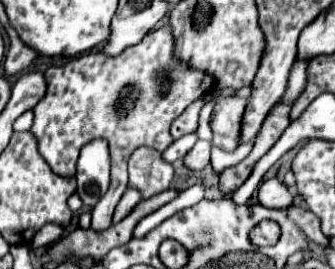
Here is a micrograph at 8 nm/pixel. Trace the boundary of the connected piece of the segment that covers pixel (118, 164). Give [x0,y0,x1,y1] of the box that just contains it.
[31,27,213,231]

